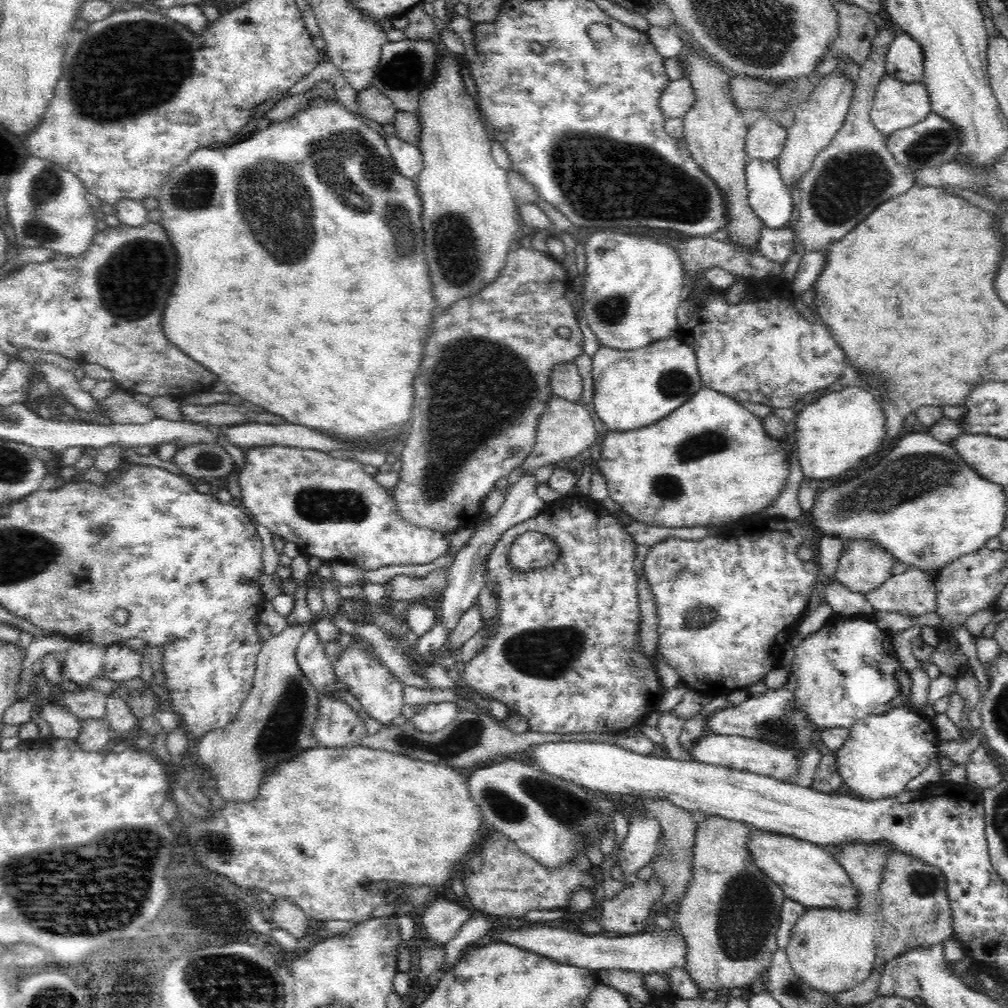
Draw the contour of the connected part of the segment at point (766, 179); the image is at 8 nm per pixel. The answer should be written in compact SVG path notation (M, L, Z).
M749 159L745 168L748 202L765 227L781 229L791 217L791 190L773 161Z

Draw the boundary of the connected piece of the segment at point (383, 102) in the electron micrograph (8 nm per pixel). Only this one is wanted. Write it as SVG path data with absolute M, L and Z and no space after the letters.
M373 85L357 91L357 104L359 112L363 116L374 120L379 125L393 124L394 117L398 112L390 99Z

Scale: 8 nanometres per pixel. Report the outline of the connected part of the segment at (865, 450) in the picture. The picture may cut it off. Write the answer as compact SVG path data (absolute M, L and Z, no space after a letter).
M848 386L810 397L794 419L795 451L804 478L822 480L859 466L882 447L887 418L874 393L864 387Z

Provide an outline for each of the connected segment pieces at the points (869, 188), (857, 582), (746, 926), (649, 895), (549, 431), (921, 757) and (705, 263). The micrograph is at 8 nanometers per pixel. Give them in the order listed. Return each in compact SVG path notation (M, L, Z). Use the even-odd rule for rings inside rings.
M885 16L884 19L888 28L878 27L872 52L861 66L846 120L830 145L814 158L812 168L800 178L799 218L793 230L808 253L826 250L831 242L844 238L844 234L848 234L868 214L872 214L880 202L905 193L916 184L912 168L896 162L887 148L889 136L873 126L870 118L873 94L880 80L887 75L886 56L897 32L897 28Z
M846 540L843 545L844 549L834 580L852 592L865 595L871 590L880 588L886 580L894 576L891 574L891 570L894 565L898 564L898 561L892 555L888 555L884 549L880 549L875 542L871 540Z
M712 815L704 817L698 824L695 832L695 839L693 844L693 857L692 857L692 880L688 885L688 890L684 893L682 900L677 904L678 912L675 914L674 922L679 926L679 931L682 933L682 936L685 940L685 945L687 948L685 964L686 972L688 976L700 987L702 994L706 993L707 990L716 990L719 989L744 989L747 986L751 986L752 983L762 974L770 968L772 962L772 954L778 950L777 945L777 930L780 926L781 918L781 908L783 902L787 899L784 895L784 891L780 885L776 884L770 876L766 875L754 861L750 849L748 849L748 842L750 842L750 836L756 832L756 828L751 824L746 822L732 820L724 818L718 815Z
M652 876L650 880L638 879L633 885L626 885L615 897L601 902L601 912L596 914L593 920L598 922L600 928L606 932L610 930L612 935L631 935L644 931L644 922L648 920L650 909L657 906L662 898L662 883L658 877Z
M552 396L548 400L546 410L539 416L536 440L531 454L521 464L525 474L534 474L538 468L546 464L555 464L564 458L578 456L583 450L590 448L601 437L594 427L591 414L580 401L572 402L562 397Z
M903 704L887 713L872 713L849 728L848 738L834 753L837 771L852 795L864 799L893 797L926 770L938 744L931 718Z
M686 237L685 240L668 240L668 243L680 257L684 265L685 274L698 274L698 272L706 272L712 267L720 267L734 276L745 277L747 280L756 279L757 281L766 276L778 276L784 263L773 262L768 257L762 256L759 250L744 250L741 246L735 244L722 242L713 237Z

